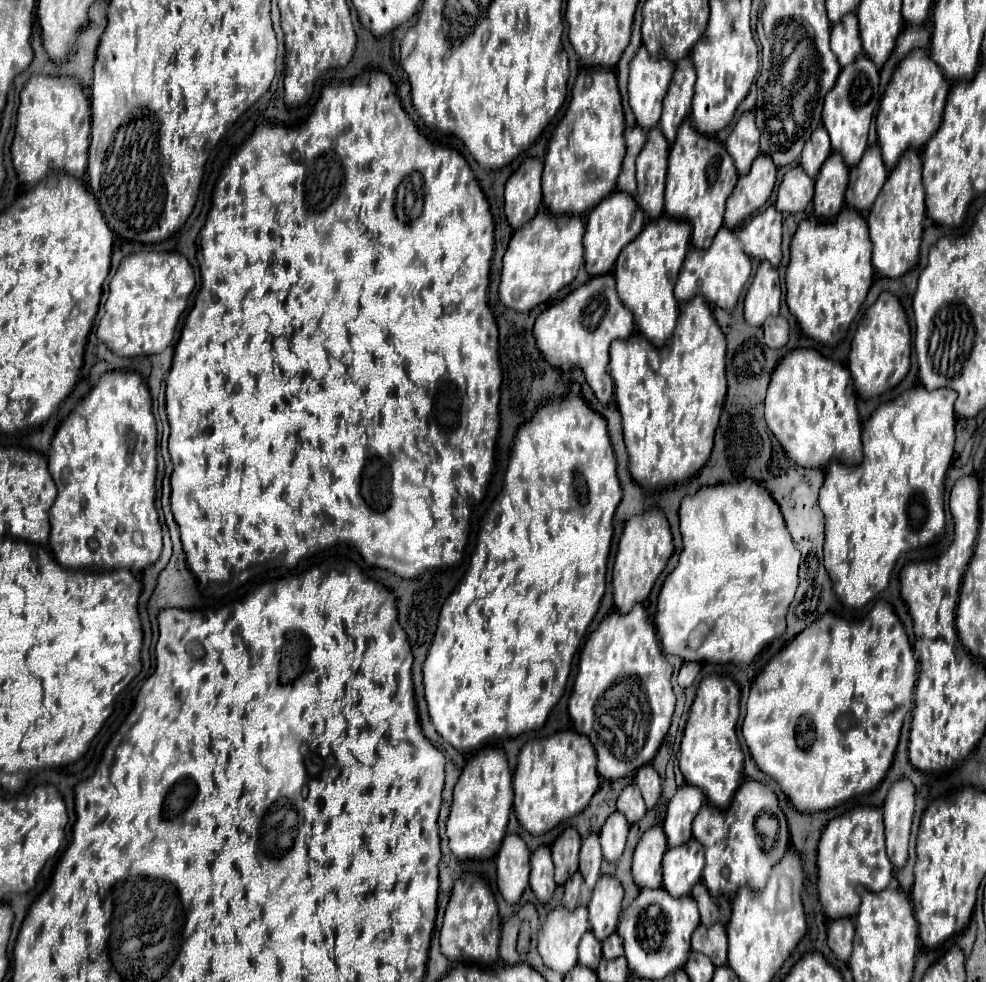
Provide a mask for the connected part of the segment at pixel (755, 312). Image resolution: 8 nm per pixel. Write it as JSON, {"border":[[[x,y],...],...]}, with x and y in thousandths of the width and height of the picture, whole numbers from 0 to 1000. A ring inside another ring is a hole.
{"border":[[[777,265],[771,267],[769,277],[755,303],[755,322],[763,332],[773,332],[779,322],[791,318],[791,283],[789,275]]]}

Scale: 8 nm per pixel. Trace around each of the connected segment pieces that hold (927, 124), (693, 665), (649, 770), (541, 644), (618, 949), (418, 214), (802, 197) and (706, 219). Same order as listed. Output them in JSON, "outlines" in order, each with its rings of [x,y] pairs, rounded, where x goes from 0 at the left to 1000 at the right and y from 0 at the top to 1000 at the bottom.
{"outlines":[[[[935,51],[925,53],[909,71],[905,84],[899,90],[897,102],[892,106],[888,118],[888,132],[890,132],[890,147],[895,153],[895,161],[901,173],[909,169],[909,163],[915,159],[917,153],[929,151],[931,155],[937,147],[947,138],[949,130],[953,128],[957,104],[963,92],[963,84],[955,77],[953,69],[943,61],[943,57]]],[[[694,674],[692,680],[690,680],[690,686],[688,686],[688,697],[692,701],[702,699],[706,688],[708,688],[708,684],[710,684],[710,680],[712,680],[712,676],[708,676],[708,674]]],[[[659,778],[651,780],[647,784],[647,788],[645,788],[645,798],[647,798],[647,802],[649,802],[649,807],[651,807],[653,815],[655,815],[657,825],[663,823],[667,813],[669,813],[669,807],[671,807],[671,796],[669,796],[667,786]]],[[[580,391],[580,397],[574,401],[574,405],[560,407],[558,411],[554,409],[552,413],[548,413],[540,430],[531,432],[527,440],[523,442],[517,473],[511,485],[511,499],[505,503],[493,527],[489,530],[477,580],[473,582],[469,593],[460,599],[460,603],[450,613],[450,619],[444,631],[444,644],[440,648],[438,660],[430,674],[430,701],[432,701],[432,715],[434,715],[438,737],[444,743],[444,747],[452,756],[456,756],[462,764],[481,766],[481,764],[487,764],[489,758],[493,758],[497,752],[523,752],[531,745],[548,743],[552,739],[558,723],[564,719],[564,715],[570,711],[574,703],[582,666],[609,619],[609,611],[613,607],[613,593],[615,593],[615,572],[617,572],[621,544],[623,544],[621,525],[629,509],[631,509],[631,497],[625,485],[625,468],[623,468],[623,458],[617,446],[615,430],[596,413],[592,405],[588,405],[588,393]]],[[[627,951],[617,953],[617,957],[611,959],[611,969],[613,969],[615,978],[623,978],[623,976],[631,974],[633,971],[633,961],[631,961],[629,953]]],[[[375,71],[371,77],[364,78],[351,84],[332,85],[325,96],[318,114],[314,120],[302,128],[302,130],[290,130],[284,126],[278,128],[262,128],[258,136],[247,145],[247,149],[237,157],[232,166],[227,171],[221,183],[217,198],[215,198],[215,212],[209,222],[209,228],[203,234],[201,242],[201,253],[205,257],[203,261],[203,277],[205,277],[205,291],[199,299],[199,308],[195,318],[189,324],[189,330],[185,334],[185,342],[178,350],[176,356],[176,367],[174,367],[174,377],[168,385],[168,420],[170,420],[170,430],[172,430],[172,448],[170,448],[170,460],[174,464],[176,481],[174,481],[174,521],[176,527],[183,536],[183,546],[185,546],[185,556],[189,564],[189,572],[193,580],[201,589],[201,597],[207,605],[219,607],[219,605],[229,605],[235,599],[247,595],[260,578],[266,574],[282,572],[288,576],[300,576],[308,566],[327,562],[329,558],[349,552],[359,556],[365,566],[369,568],[371,574],[389,578],[400,582],[406,589],[422,589],[428,587],[432,580],[438,578],[454,578],[462,572],[469,570],[473,548],[475,548],[475,534],[477,534],[477,497],[479,491],[483,491],[483,479],[493,479],[493,491],[497,487],[499,475],[501,475],[501,460],[503,460],[503,446],[505,446],[505,436],[507,436],[507,391],[509,391],[509,379],[507,379],[507,369],[505,369],[505,334],[501,328],[501,322],[495,314],[495,289],[497,289],[497,265],[501,259],[501,226],[497,218],[497,208],[493,206],[481,175],[477,173],[475,165],[471,163],[469,157],[465,157],[460,151],[446,151],[438,147],[432,138],[428,138],[422,128],[418,126],[416,118],[410,114],[406,100],[402,96],[402,88],[396,81],[396,77],[386,71]]],[[[805,169],[795,177],[795,183],[789,191],[787,214],[793,216],[795,220],[813,216],[824,204],[824,198],[826,198],[826,185],[811,169]]],[[[694,122],[684,151],[677,161],[675,183],[675,218],[684,224],[698,224],[702,228],[702,248],[710,255],[722,248],[722,240],[732,232],[734,210],[748,183],[744,163],[736,155],[734,147],[706,134],[700,122]]]]}

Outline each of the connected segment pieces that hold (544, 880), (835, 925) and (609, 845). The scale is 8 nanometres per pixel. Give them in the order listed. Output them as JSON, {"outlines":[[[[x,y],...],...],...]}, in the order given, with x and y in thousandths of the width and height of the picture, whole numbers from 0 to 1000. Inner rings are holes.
{"outlines":[[[[550,862],[540,870],[538,876],[540,888],[538,888],[538,904],[542,906],[544,914],[550,921],[556,921],[560,916],[560,910],[564,906],[564,898],[562,898],[562,878],[560,878],[560,870],[558,864]]],[[[862,935],[842,939],[840,963],[848,971],[848,976],[860,980],[860,976],[864,971],[864,957],[866,957],[866,939]]],[[[623,827],[615,839],[609,845],[609,859],[611,859],[611,870],[617,878],[625,880],[635,864],[635,853],[637,853],[637,837],[629,827]]]]}

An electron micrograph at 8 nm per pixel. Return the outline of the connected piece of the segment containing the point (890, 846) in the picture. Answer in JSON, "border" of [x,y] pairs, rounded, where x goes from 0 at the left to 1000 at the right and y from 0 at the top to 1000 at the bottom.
{"border":[[[913,794],[903,802],[897,819],[899,841],[899,870],[907,886],[917,884],[921,878],[923,843],[927,829],[927,800],[923,794]]]}

